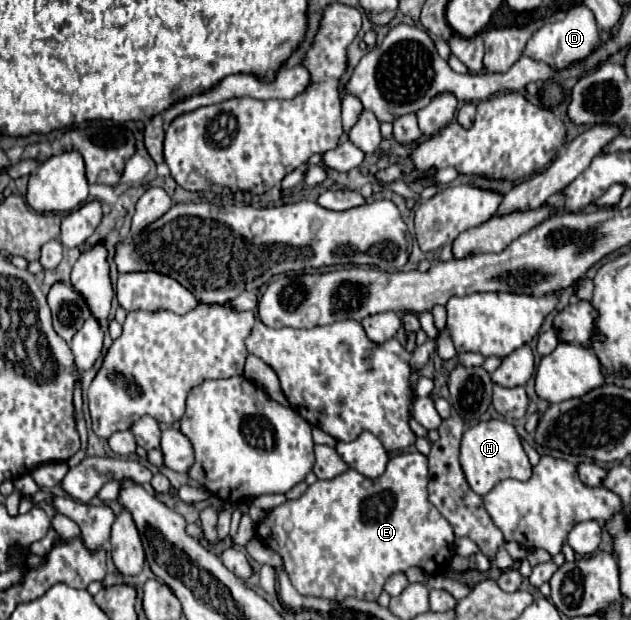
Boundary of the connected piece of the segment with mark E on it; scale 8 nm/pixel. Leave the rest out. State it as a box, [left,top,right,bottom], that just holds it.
[257,452,455,602]

